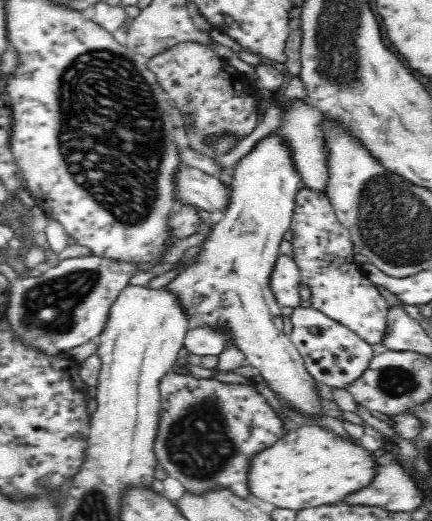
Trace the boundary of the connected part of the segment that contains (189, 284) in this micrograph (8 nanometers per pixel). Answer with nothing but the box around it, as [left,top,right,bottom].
[167,133,321,415]

